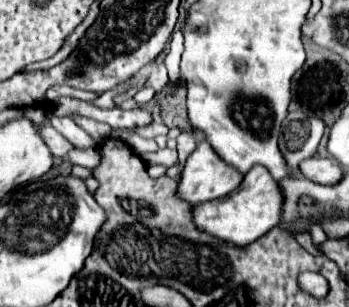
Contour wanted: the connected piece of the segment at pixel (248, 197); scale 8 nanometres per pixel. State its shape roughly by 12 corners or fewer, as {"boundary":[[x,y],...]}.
{"boundary":[[254,166],[192,208],[196,228],[248,246],[280,224],[282,192]]}

